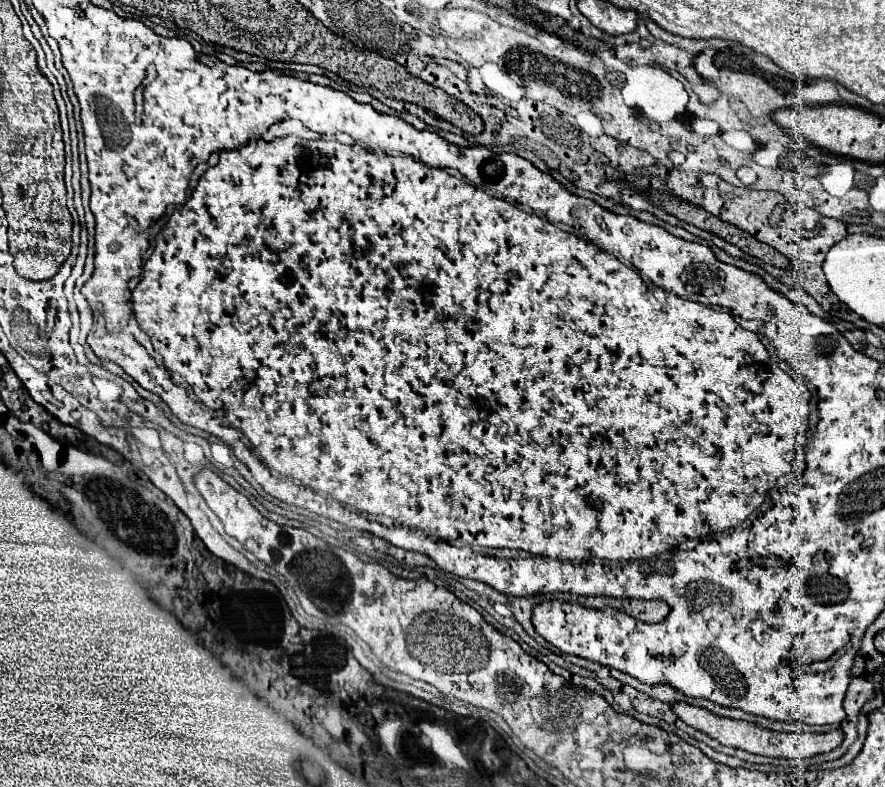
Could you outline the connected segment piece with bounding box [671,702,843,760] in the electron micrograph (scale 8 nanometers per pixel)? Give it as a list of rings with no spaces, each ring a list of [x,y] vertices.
[[[671,702],[671,710],[683,722],[687,722],[689,726],[709,734],[711,738],[719,740],[725,746],[735,746],[735,748],[741,748],[741,750],[747,750],[747,752],[753,752],[753,754],[763,754],[763,756],[783,756],[783,758],[803,760],[803,758],[811,758],[811,756],[821,754],[821,752],[829,752],[829,750],[837,748],[841,744],[841,740],[843,740],[843,734],[839,730],[831,730],[827,734],[795,734],[795,732],[785,734],[785,732],[773,732],[773,730],[761,728],[761,726],[745,722],[745,720],[733,720],[733,718],[717,716],[717,714],[713,714],[707,708],[693,706],[693,704],[687,704],[687,702]]]

